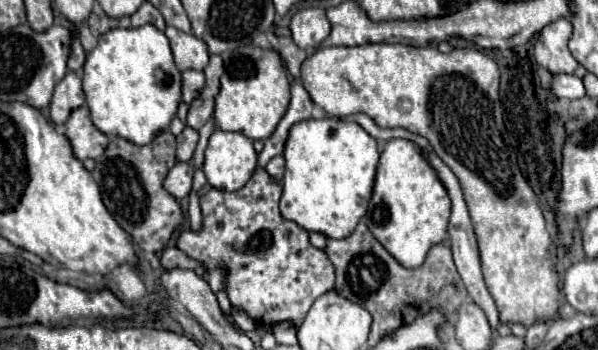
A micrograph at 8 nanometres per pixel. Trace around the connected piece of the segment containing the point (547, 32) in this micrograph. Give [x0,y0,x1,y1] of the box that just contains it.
[534,17,578,73]

